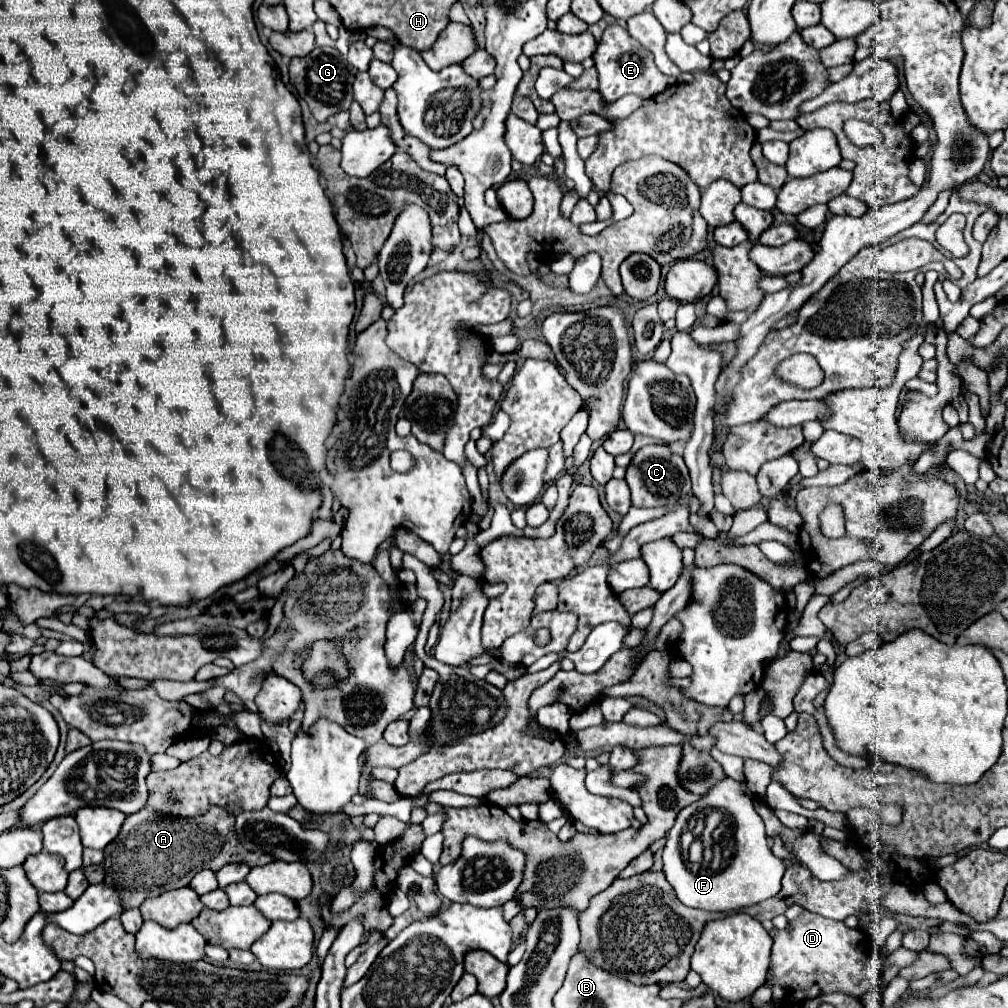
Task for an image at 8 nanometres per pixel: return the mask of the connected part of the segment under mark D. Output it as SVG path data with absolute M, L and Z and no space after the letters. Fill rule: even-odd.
M804 911L800 919L790 923L788 931L778 931L774 935L774 945L770 953L770 981L772 999L780 1007L792 1007L792 997L814 999L822 993L846 993L852 997L862 997L870 989L870 979L866 977L866 939L864 931L850 929L842 921L824 919L810 911Z

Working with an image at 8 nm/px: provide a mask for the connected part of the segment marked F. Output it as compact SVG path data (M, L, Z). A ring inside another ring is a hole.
M730 777L716 783L702 801L696 801L678 813L674 827L666 835L662 863L664 863L666 881L676 891L678 901L682 901L688 907L698 907L698 909L708 909L708 911L732 911L732 909L748 907L748 905L766 901L768 897L774 897L780 891L780 879L786 871L786 867L782 865L782 859L774 857L768 847L764 821L754 811L752 793L748 791L744 783L738 783ZM710 811L718 811L718 815L722 817L722 823L724 823L722 835L732 835L730 851L724 859L720 855L724 845L720 837L712 833L710 851L702 851L700 861L690 861L688 845L694 839L702 837L704 817L708 817Z

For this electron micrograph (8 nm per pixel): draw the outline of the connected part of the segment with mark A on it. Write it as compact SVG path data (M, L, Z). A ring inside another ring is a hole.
M210 807L204 815L194 817L194 819L160 817L158 813L154 813L150 809L140 809L140 813L132 813L126 817L118 837L104 849L102 867L106 871L104 883L114 885L118 889L118 893L122 897L122 907L126 911L126 909L140 907L142 901L148 897L156 897L160 893L186 887L190 883L190 879L202 869L218 871L226 863L246 863L248 867L256 867L256 865L266 865L270 861L274 861L270 855L264 855L258 851L246 851L238 843L236 831L234 831L234 817L232 817L232 813L228 813L222 807Z

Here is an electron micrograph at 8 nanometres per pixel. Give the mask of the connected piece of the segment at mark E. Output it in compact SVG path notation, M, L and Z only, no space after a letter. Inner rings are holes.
M620 25L606 27L602 41L594 53L594 63L598 69L598 81L600 81L598 91L602 93L602 97L608 103L612 103L628 93L634 93L640 97L654 97L676 83L674 77L668 77L658 71L658 67L654 65L654 55L648 49L644 49L636 39L632 39L628 35L628 31Z

